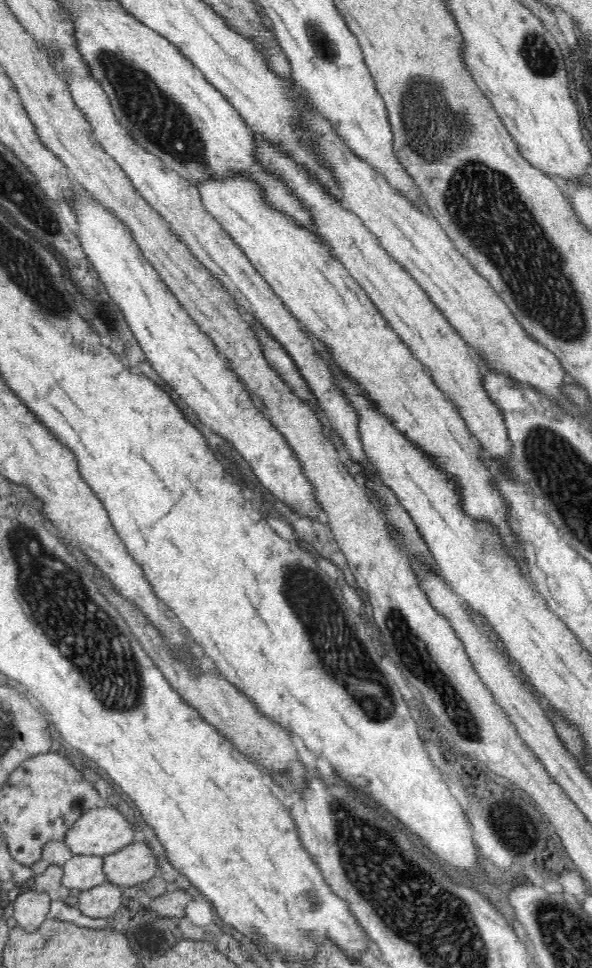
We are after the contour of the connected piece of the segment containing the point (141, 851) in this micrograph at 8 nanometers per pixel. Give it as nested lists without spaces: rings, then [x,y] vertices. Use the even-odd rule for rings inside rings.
[[[137,839],[115,854],[105,855],[102,869],[107,883],[123,888],[156,879],[156,858],[152,854],[153,850]]]

